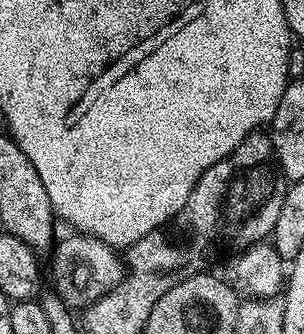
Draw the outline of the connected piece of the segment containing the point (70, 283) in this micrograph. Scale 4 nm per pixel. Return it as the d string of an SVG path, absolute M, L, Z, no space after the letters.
M72 236L66 241L58 240L52 250L52 253L54 252L52 292L60 297L70 310L84 311L123 281L127 271L122 256L112 246L94 237Z

